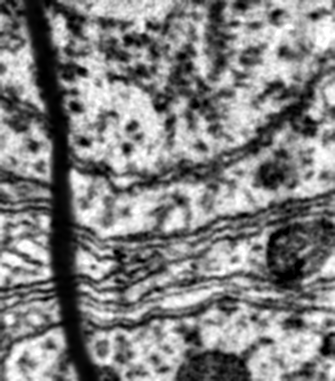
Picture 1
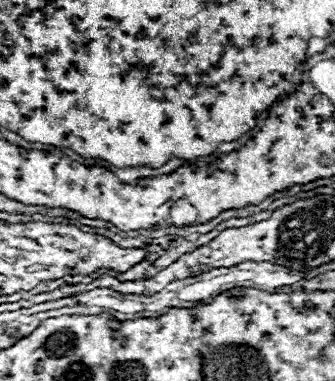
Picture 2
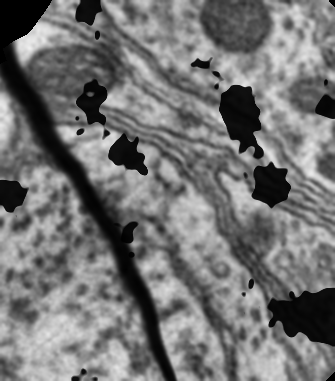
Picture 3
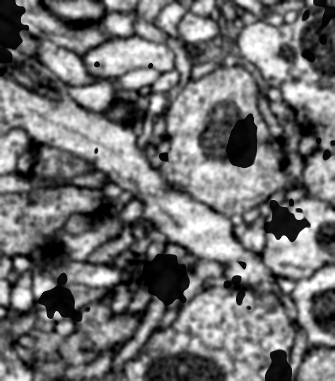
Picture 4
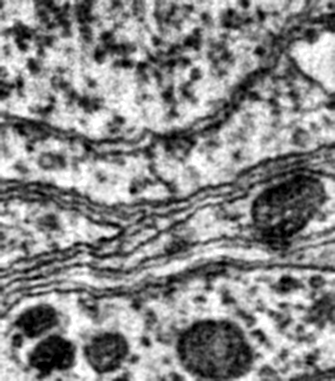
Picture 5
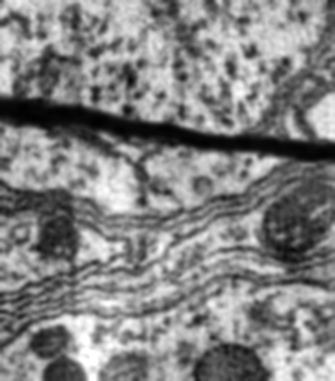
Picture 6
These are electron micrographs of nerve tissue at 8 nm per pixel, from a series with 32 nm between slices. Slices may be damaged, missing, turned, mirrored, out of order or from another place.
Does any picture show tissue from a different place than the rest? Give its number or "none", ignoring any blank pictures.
4

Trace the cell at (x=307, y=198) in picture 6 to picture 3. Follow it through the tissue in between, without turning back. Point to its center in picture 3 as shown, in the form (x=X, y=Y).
(x=61, y=64)

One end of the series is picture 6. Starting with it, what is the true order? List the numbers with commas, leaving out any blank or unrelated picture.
6, 3, 5, 2, 1

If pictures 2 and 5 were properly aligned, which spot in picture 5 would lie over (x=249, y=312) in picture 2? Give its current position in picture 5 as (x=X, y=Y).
(x=225, y=289)

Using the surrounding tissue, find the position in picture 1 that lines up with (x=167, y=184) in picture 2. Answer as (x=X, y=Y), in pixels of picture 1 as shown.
(x=162, y=191)

